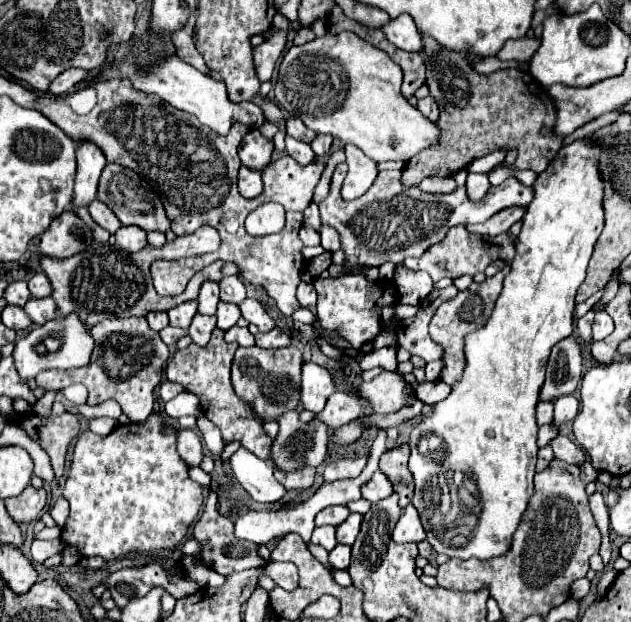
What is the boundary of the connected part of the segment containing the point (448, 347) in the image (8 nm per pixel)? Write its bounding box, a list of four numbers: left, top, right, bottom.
[430,266,508,384]

